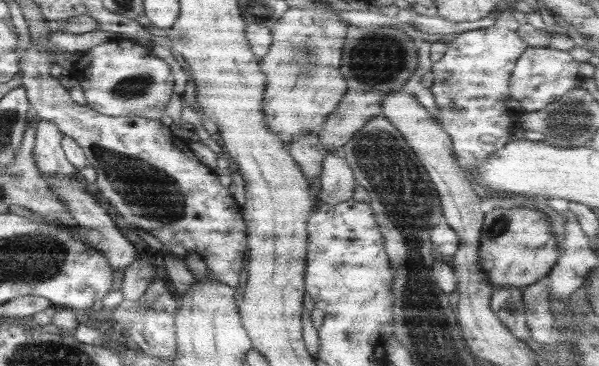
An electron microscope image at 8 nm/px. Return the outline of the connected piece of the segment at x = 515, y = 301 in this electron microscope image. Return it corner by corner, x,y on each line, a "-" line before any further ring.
501,288
494,290
490,300
493,312
499,320
519,339
529,339
528,324
525,322
525,311
522,303
522,289

